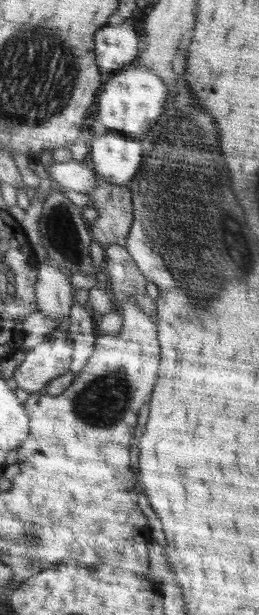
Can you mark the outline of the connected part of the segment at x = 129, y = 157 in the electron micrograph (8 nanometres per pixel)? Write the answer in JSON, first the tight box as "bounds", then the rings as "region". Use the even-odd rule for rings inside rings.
{"bounds":[87,131,142,186],"region":[[[108,131],[108,135],[93,136],[88,147],[87,159],[93,163],[96,174],[107,182],[126,186],[138,173],[142,161],[142,145],[138,139]]]}

